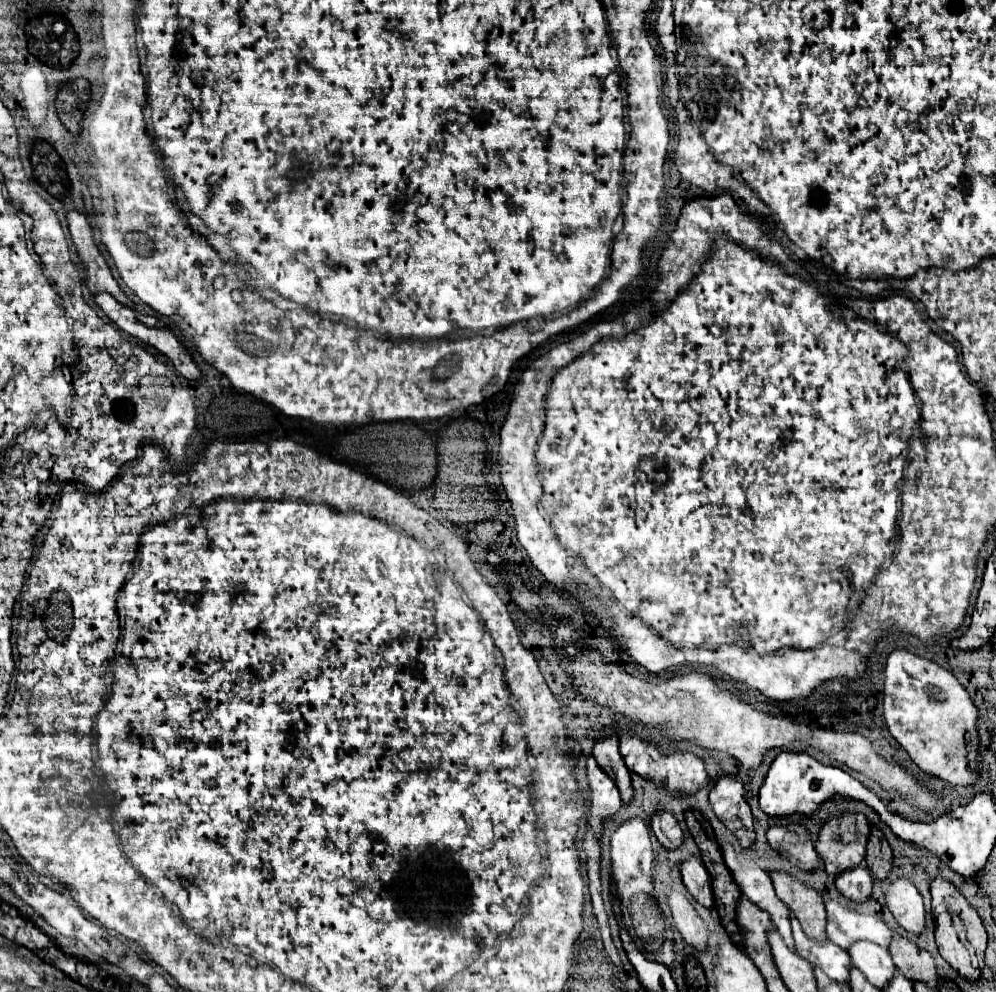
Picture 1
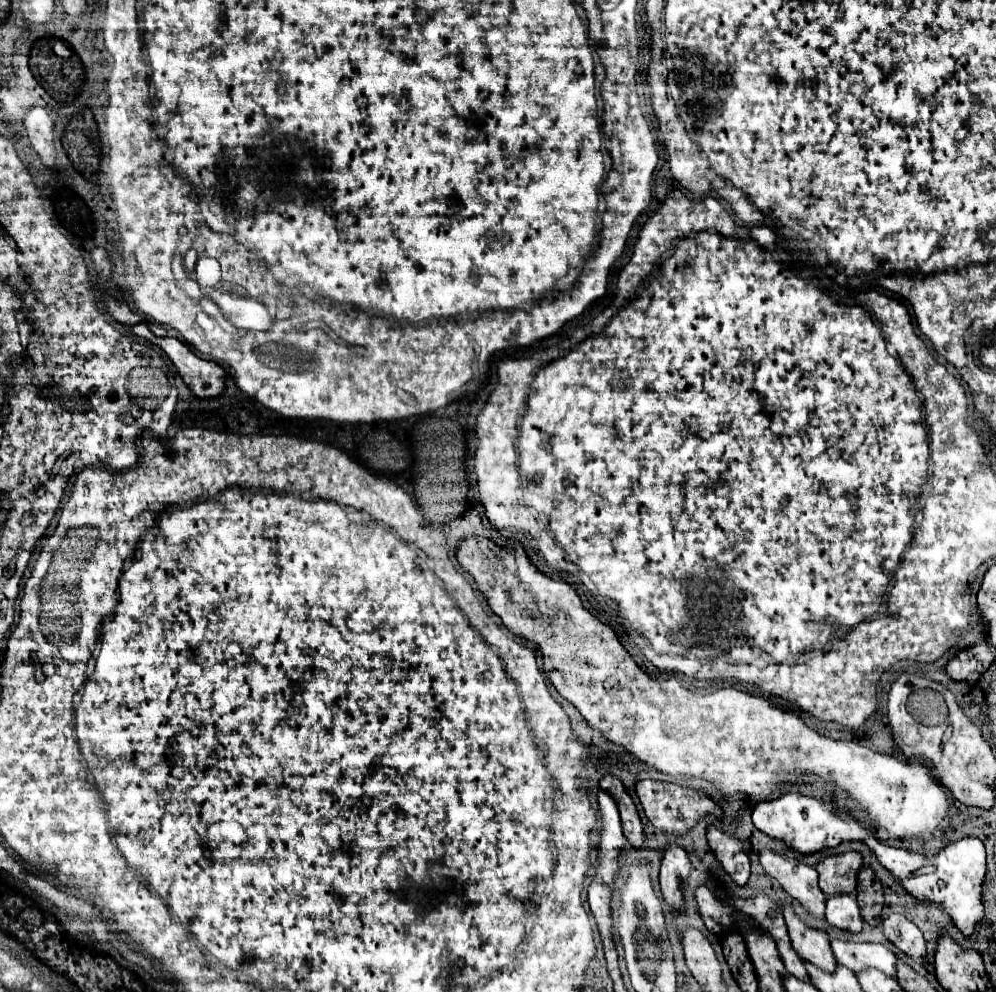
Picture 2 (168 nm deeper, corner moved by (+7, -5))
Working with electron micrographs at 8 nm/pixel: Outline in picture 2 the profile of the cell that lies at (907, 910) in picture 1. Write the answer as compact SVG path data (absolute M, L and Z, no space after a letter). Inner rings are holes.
M891 913L883 921L883 935L887 941L891 941L899 951L909 955L913 961L923 963L925 959L923 933L915 923L905 919L901 913Z

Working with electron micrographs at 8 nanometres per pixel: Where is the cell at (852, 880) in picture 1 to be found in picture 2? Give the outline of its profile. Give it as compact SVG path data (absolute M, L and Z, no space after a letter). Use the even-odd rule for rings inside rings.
M855 893L851 895L833 895L827 899L825 917L829 925L847 931L847 933L861 933L863 919L859 915L859 905Z

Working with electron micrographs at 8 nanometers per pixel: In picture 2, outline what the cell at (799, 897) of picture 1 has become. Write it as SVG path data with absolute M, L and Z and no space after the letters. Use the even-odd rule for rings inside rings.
M783 905L783 915L789 927L793 949L799 953L799 957L807 963L815 963L815 967L819 967L821 971L835 971L837 961L833 957L827 933L807 927L793 915L789 905Z

